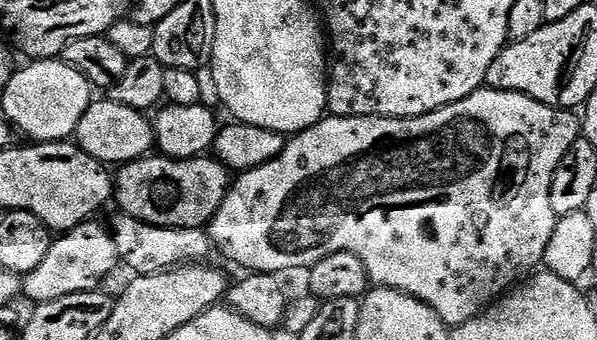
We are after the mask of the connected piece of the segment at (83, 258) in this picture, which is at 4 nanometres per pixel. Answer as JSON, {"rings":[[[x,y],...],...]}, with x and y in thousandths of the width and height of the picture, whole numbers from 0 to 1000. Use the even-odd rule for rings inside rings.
{"rings":[[[151,647],[127,665],[124,676],[107,679],[85,718],[70,771],[35,818],[35,850],[40,874],[49,874],[55,894],[99,882],[99,871],[164,850],[171,838],[169,826],[198,782],[196,732],[184,668],[168,665],[162,647]]]}

